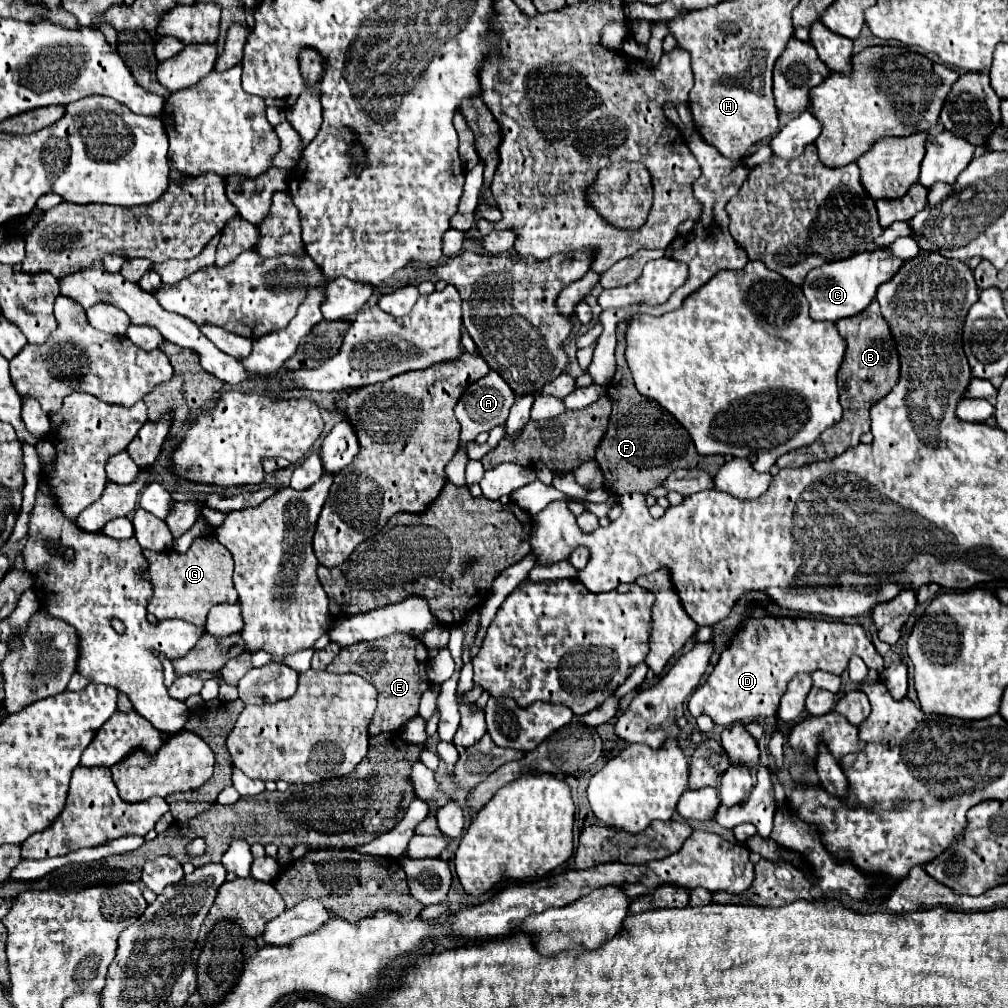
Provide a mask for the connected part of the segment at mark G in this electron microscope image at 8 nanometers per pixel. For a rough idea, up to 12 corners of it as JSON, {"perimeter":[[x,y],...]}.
{"perimeter":[[213,534],[149,552],[147,610],[205,628],[237,602],[233,556]]}

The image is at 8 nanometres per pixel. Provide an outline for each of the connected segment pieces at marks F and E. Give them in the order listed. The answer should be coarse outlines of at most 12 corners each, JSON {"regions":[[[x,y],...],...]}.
{"regions":[[[617,328],[605,488],[645,494],[673,470],[715,472],[689,432],[635,390]],[[407,634],[341,648],[327,666],[379,692],[369,734],[417,716],[427,648]]]}

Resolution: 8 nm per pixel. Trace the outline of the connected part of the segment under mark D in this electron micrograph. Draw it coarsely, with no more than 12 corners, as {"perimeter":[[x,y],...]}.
{"perimeter":[[759,602],[689,698],[721,726],[775,718],[799,672],[883,656],[859,624]]}

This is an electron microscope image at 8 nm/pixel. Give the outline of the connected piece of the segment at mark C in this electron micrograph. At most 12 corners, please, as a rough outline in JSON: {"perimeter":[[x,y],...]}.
{"perimeter":[[863,252],[811,270],[811,320],[863,312],[903,260]]}

